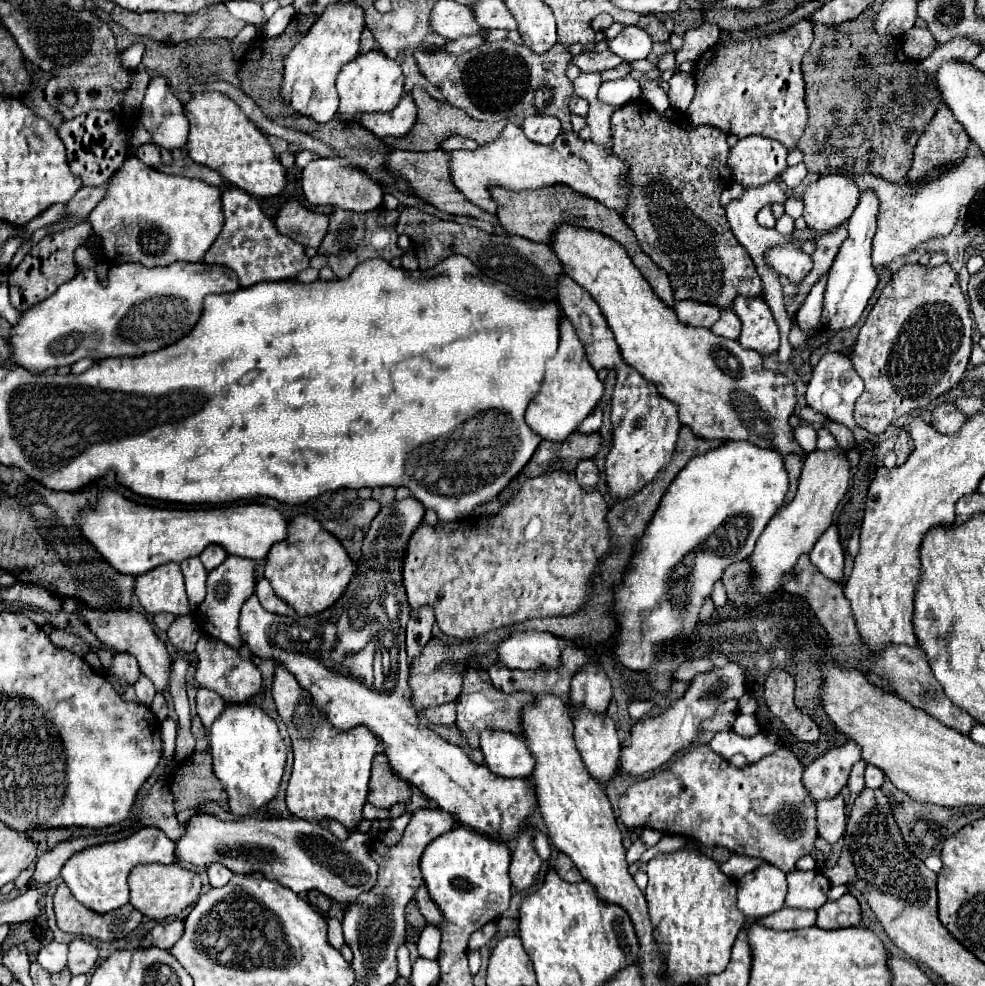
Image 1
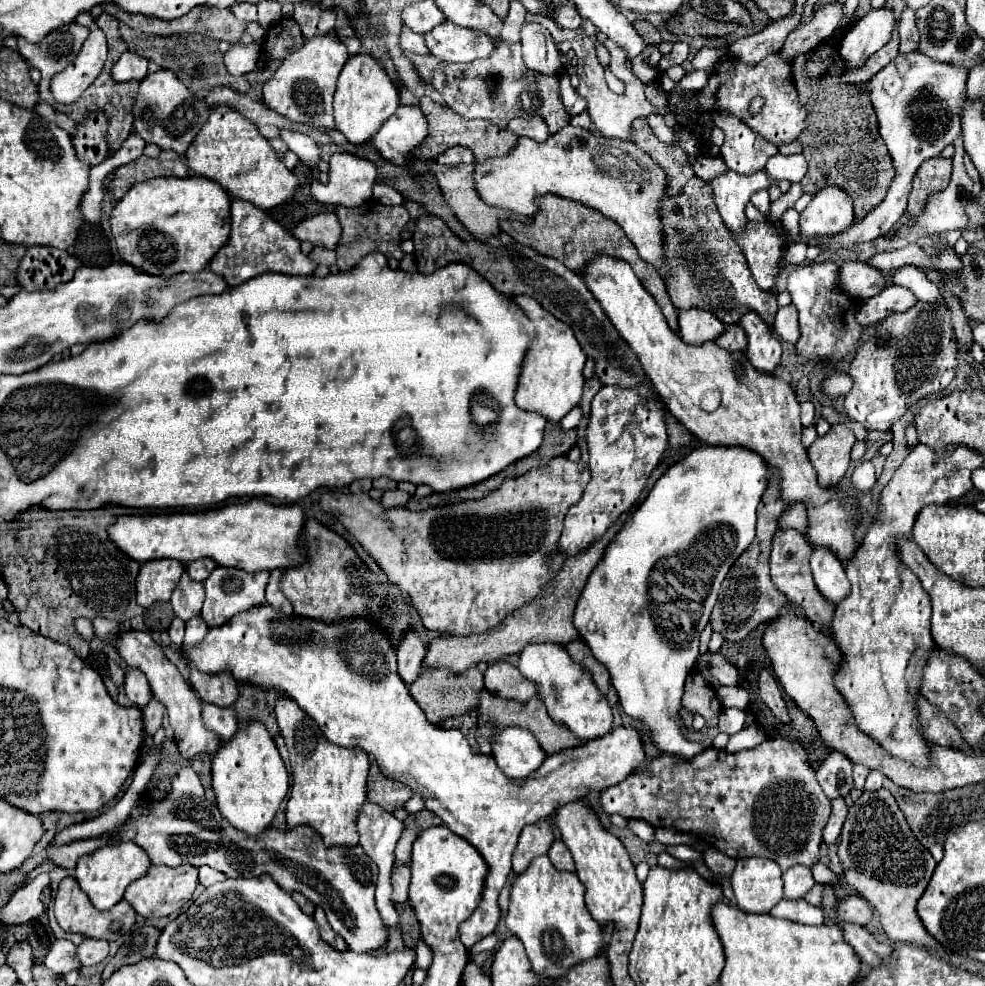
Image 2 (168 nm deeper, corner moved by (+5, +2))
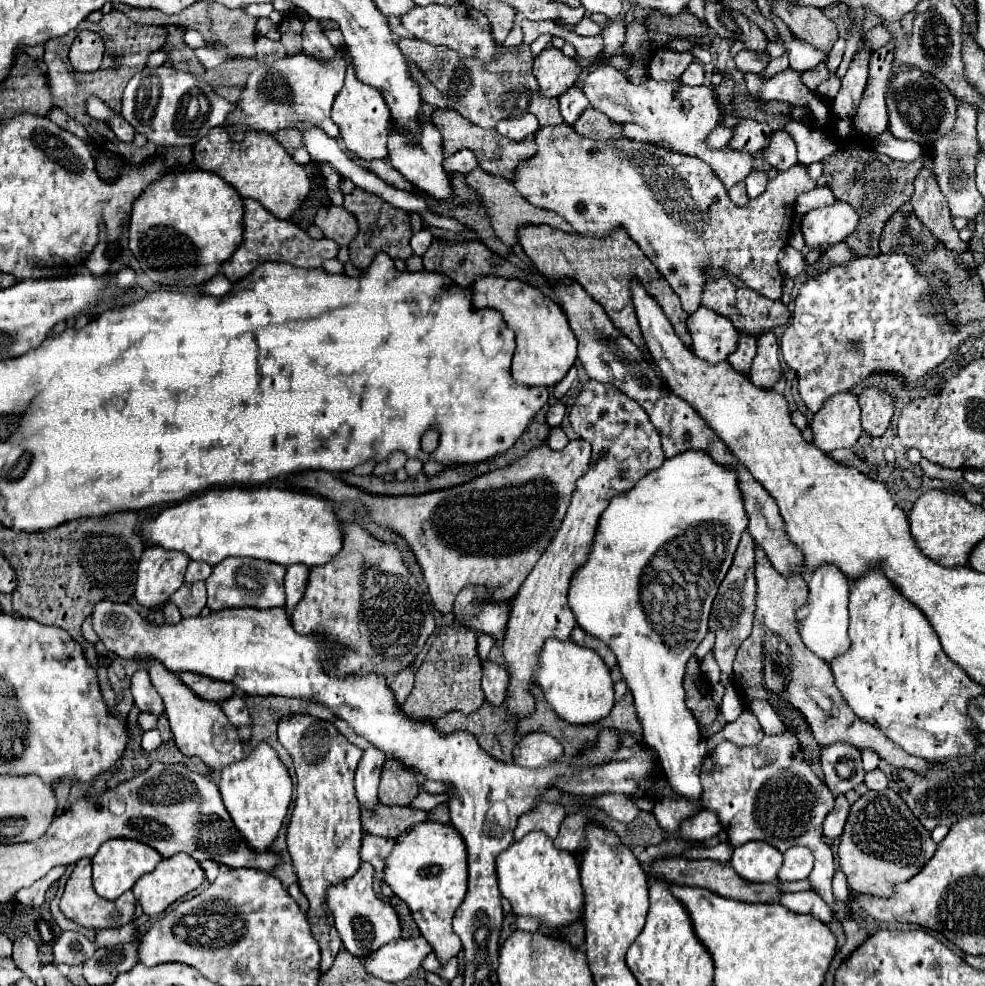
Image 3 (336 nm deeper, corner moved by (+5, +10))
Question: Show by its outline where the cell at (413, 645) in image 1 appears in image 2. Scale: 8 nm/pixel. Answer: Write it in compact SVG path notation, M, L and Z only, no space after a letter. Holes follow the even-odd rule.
M407 632L403 636L403 642L397 648L397 672L405 684L411 684L417 680L423 658L425 658L425 646L419 640L417 632Z

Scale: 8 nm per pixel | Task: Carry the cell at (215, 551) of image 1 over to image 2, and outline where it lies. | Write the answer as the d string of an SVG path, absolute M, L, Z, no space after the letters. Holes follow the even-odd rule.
M201 558L201 560L195 560L191 564L187 564L187 574L191 576L191 580L197 580L197 582L205 582L205 578L213 572L217 564L211 560L211 558Z

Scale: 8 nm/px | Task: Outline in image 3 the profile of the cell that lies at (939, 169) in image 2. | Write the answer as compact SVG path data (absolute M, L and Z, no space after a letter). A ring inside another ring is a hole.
M927 168L919 170L915 178L915 192L911 196L913 210L917 218L951 250L965 250L967 246L959 240L957 230L951 224L951 214L947 200L939 188L939 182L933 172Z

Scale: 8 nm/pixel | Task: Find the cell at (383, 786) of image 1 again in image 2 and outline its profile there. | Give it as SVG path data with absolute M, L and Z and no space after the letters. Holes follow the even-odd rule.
M371 762L369 778L367 778L367 796L373 802L377 802L383 810L395 812L405 806L405 802L413 796L413 790L403 786L401 782L383 776L377 762Z

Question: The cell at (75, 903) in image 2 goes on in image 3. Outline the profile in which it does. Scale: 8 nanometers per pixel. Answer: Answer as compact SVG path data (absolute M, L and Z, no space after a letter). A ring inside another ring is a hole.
M83 858L75 864L71 876L67 878L61 902L59 902L61 912L77 922L79 926L85 928L93 928L93 930L101 930L101 928L119 928L125 926L133 920L133 912L135 912L135 896L133 892L125 892L123 896L119 896L117 900L103 900L95 894L93 886L91 886L91 858Z

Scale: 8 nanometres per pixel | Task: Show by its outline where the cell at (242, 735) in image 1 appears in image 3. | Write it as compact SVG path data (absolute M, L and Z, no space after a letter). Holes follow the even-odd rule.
M259 742L247 758L225 766L219 776L219 792L235 828L245 836L249 846L259 852L267 850L287 816L293 794L291 776L271 744Z

